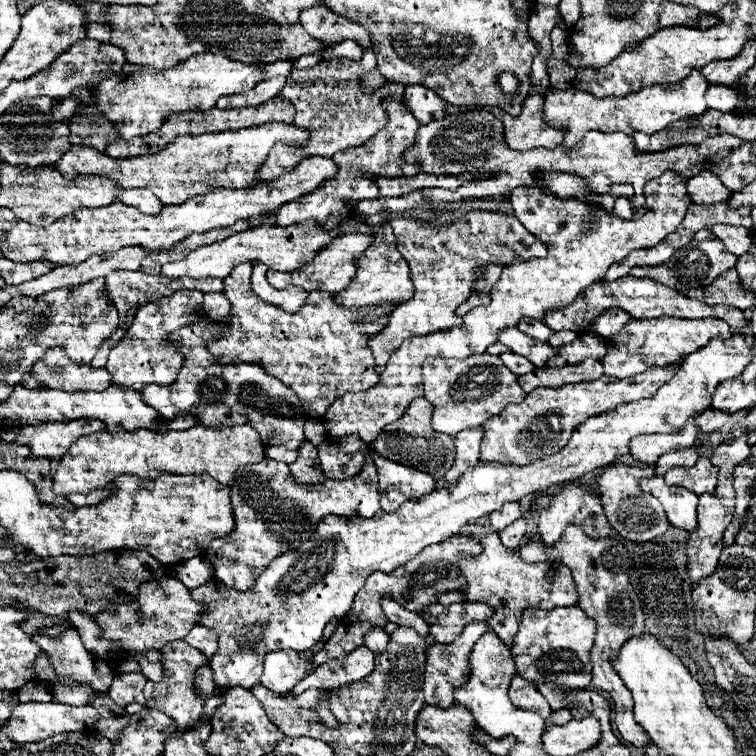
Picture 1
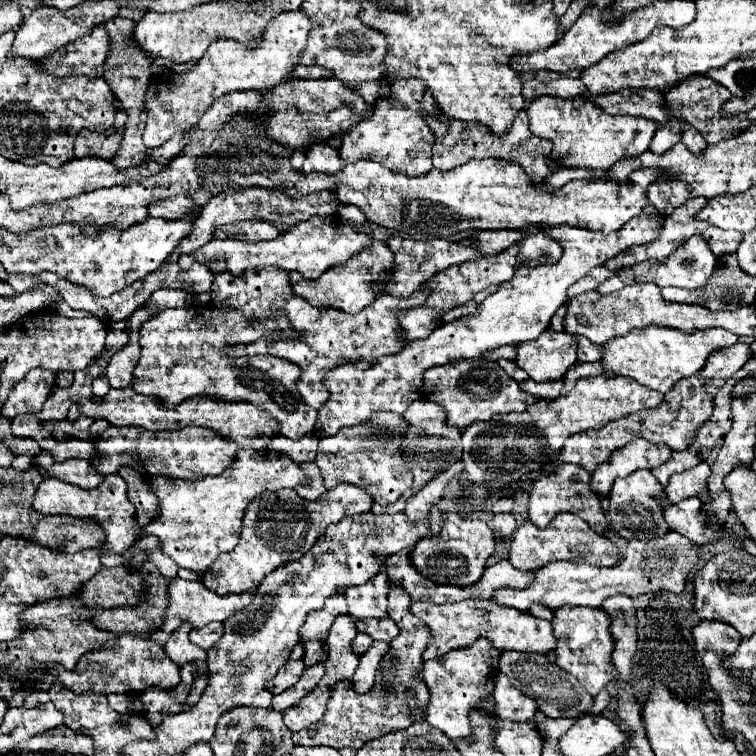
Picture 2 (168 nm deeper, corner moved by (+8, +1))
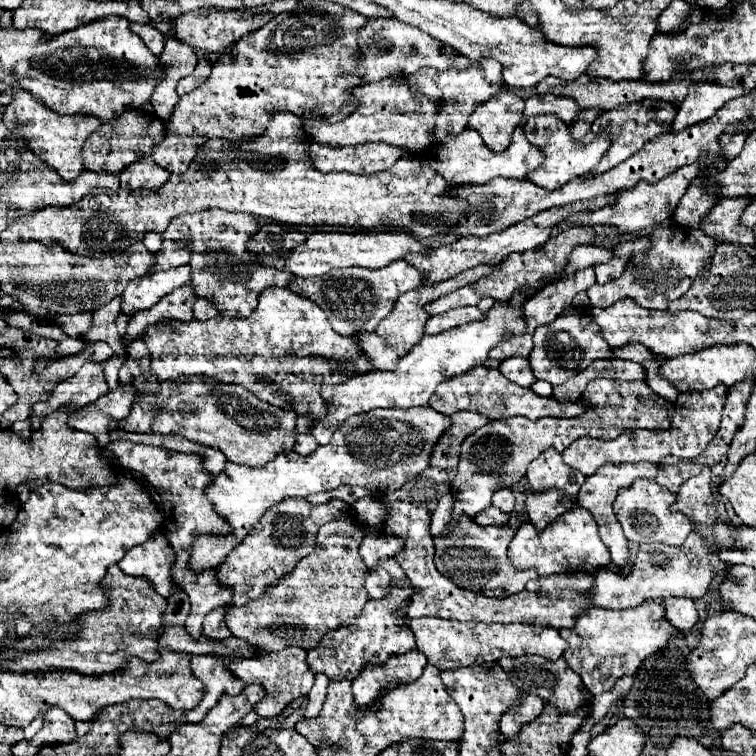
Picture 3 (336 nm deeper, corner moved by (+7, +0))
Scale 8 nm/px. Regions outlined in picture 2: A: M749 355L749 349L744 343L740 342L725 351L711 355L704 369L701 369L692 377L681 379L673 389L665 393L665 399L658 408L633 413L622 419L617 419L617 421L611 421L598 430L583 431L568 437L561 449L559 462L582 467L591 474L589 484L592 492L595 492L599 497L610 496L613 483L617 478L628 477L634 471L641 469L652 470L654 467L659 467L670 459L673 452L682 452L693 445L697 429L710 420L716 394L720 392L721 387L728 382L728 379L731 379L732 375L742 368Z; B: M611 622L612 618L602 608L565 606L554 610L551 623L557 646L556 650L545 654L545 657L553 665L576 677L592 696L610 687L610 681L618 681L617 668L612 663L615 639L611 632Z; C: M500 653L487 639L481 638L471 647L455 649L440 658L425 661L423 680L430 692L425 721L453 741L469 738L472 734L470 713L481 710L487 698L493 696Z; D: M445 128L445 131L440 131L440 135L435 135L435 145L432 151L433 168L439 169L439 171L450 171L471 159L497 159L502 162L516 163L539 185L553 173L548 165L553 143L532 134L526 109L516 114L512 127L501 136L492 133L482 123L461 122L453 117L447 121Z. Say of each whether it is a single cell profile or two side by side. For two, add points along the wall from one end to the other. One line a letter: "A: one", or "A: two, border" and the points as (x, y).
A: two, border (672, 452), (664, 444), (653, 445), (645, 438), (634, 438), (616, 448), (590, 473)
B: one
C: one
D: one

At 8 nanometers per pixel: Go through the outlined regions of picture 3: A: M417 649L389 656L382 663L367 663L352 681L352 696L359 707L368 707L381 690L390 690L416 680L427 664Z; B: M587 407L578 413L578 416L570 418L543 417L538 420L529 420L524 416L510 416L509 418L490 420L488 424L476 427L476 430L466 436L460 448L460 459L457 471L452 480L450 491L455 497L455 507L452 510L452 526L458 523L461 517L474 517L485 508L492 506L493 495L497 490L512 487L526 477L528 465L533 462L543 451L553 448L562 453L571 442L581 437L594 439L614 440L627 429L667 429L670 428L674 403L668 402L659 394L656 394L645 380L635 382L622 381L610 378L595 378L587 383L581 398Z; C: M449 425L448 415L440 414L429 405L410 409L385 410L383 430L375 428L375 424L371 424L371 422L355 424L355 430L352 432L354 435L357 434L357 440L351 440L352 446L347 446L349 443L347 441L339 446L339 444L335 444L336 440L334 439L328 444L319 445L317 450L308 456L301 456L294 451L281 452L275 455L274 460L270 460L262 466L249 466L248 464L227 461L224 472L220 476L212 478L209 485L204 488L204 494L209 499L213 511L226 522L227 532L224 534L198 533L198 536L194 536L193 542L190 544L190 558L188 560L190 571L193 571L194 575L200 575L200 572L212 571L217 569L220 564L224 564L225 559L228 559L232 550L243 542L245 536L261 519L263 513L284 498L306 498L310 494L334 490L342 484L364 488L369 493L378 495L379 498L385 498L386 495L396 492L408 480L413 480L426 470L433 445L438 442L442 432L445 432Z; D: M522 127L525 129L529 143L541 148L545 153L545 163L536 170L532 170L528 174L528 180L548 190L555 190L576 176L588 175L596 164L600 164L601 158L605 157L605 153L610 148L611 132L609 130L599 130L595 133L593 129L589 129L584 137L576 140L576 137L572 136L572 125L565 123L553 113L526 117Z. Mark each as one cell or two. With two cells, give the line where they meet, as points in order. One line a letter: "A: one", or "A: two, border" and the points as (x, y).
A: one
B: one
C: one
D: one

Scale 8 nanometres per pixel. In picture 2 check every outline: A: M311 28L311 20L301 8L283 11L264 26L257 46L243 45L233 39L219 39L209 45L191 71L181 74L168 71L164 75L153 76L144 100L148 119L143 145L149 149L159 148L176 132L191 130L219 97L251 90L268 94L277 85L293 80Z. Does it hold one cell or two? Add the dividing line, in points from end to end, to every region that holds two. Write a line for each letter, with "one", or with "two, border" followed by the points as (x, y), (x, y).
A: one

